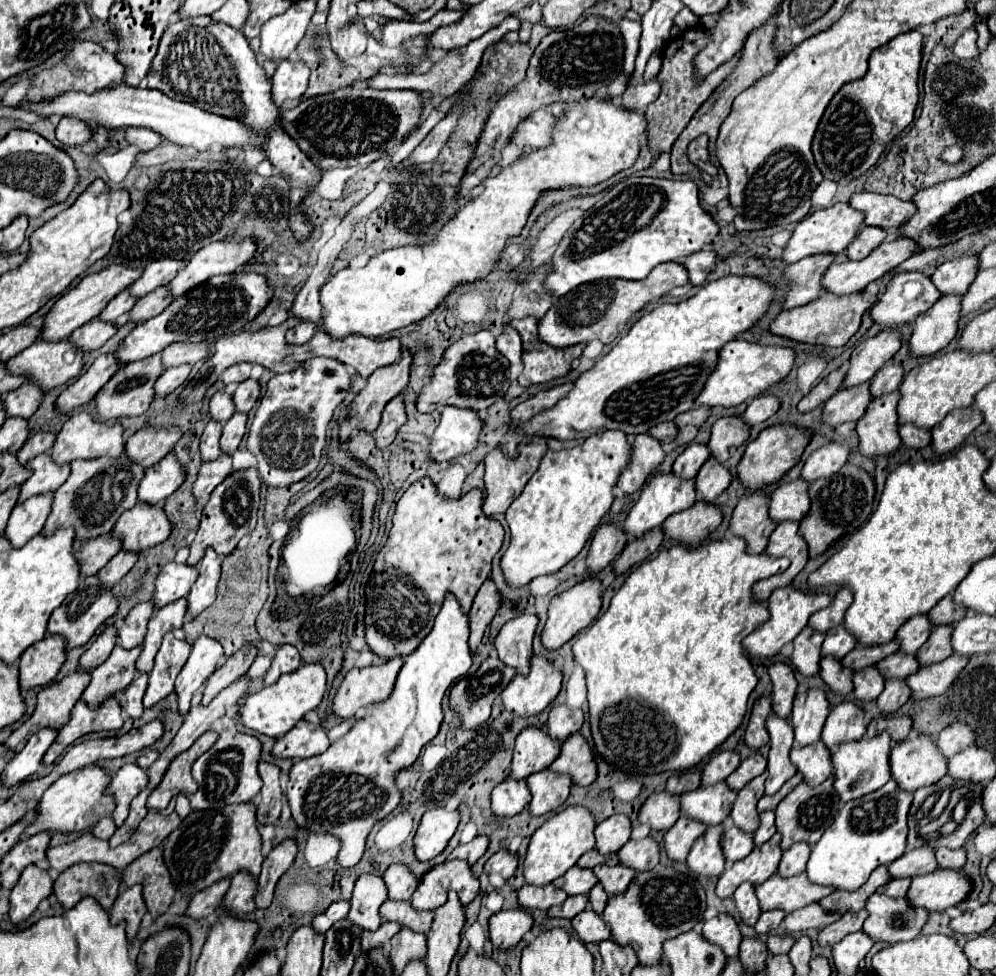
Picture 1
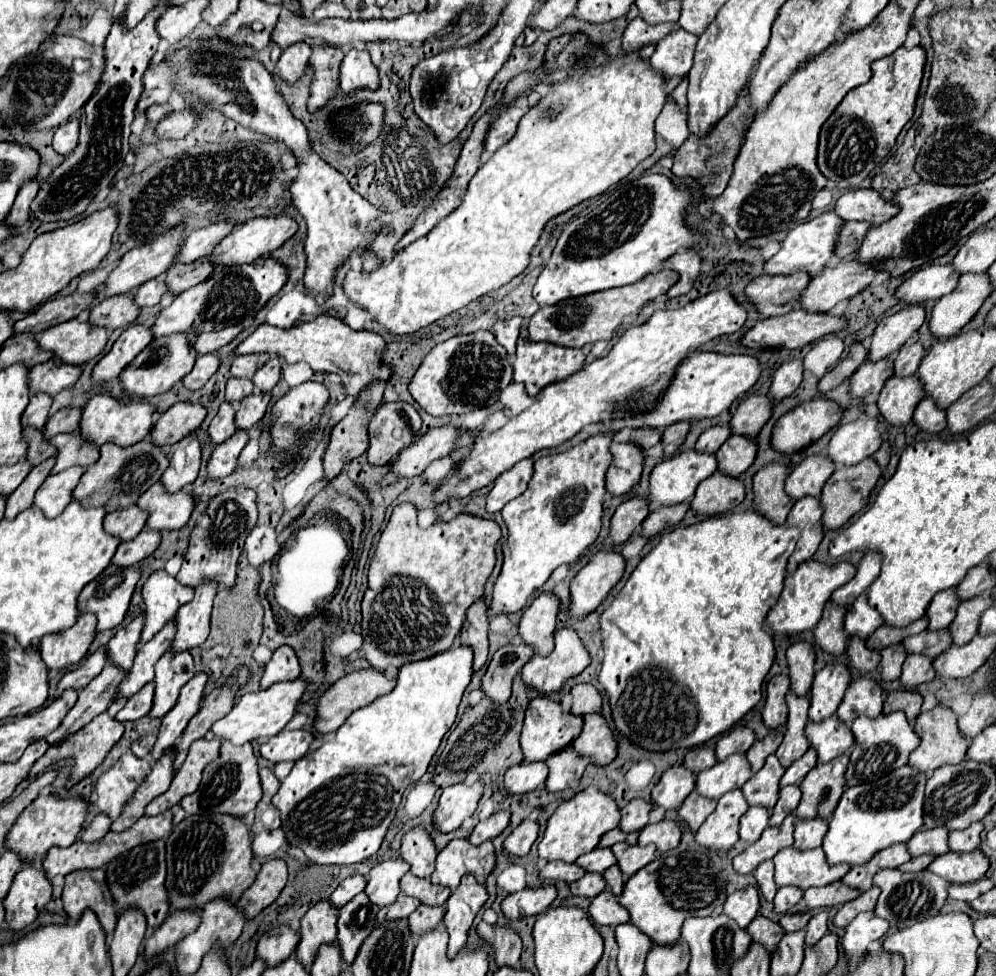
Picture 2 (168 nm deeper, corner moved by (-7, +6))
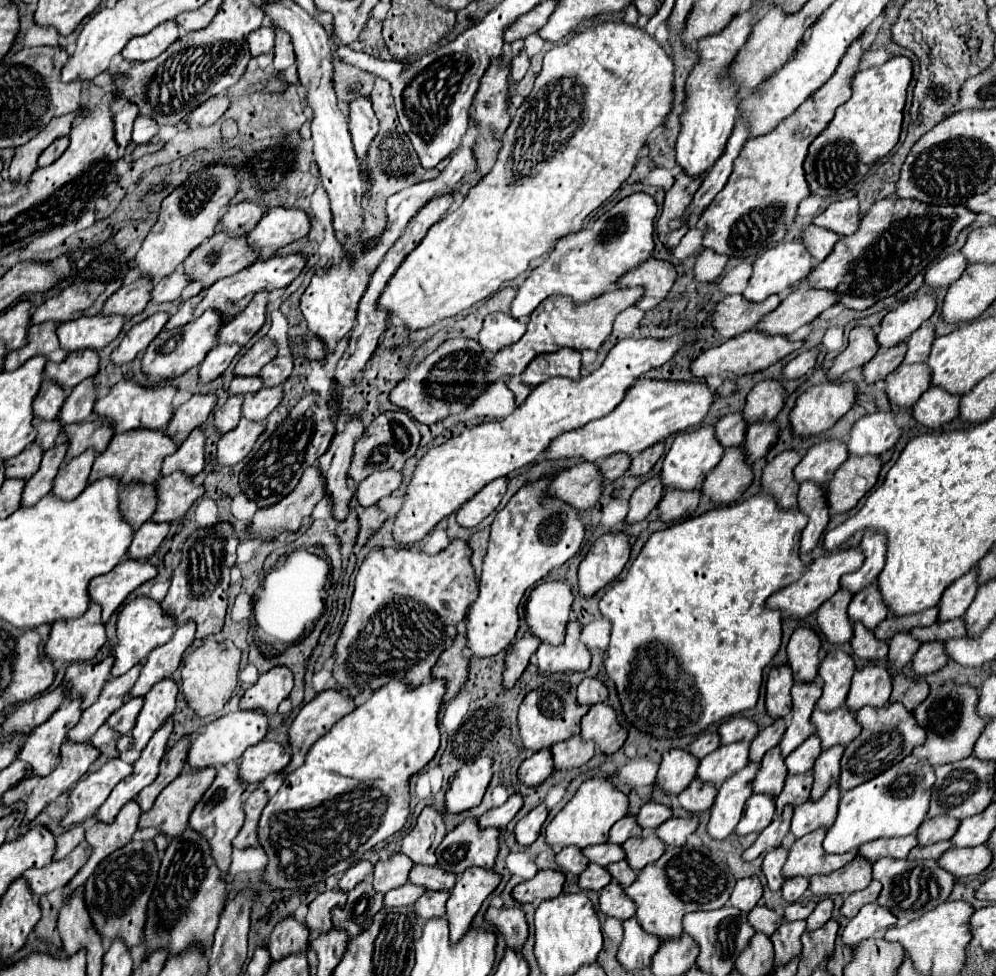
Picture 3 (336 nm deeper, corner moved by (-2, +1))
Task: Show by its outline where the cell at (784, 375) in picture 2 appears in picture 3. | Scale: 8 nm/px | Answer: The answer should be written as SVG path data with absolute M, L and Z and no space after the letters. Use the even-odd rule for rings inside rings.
M818 347L808 349L800 355L796 355L786 367L784 367L784 379L798 379L804 377L814 365L816 365L816 357L818 357Z

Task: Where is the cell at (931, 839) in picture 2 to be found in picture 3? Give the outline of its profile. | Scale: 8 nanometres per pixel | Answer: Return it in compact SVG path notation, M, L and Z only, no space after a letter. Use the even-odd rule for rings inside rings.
M934 817L934 819L926 819L920 827L918 827L918 845L926 847L932 845L936 841L944 841L950 839L956 829L958 829L960 821L954 821L954 817Z

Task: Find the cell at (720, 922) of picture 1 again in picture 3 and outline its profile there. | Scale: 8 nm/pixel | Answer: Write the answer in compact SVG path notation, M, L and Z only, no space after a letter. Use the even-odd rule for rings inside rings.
M756 875L744 877L744 879L740 879L740 881L736 883L728 905L738 907L738 909L742 909L742 911L748 913L748 911L752 911L752 909L758 905L758 901L762 899L762 891L764 891L764 889L762 889L760 877L756 877Z

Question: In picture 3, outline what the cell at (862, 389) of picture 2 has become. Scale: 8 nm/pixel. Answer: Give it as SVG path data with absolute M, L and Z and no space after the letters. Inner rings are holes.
M906 341L890 347L890 349L880 349L874 359L870 363L864 365L864 377L868 383L876 383L880 379L884 379L888 373L892 373L902 361L904 361L904 355L906 355Z

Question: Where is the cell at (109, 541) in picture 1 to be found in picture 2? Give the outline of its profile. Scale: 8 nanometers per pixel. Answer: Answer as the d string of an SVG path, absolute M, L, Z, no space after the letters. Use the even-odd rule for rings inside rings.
M129 506L125 510L117 510L117 512L107 514L103 520L103 526L105 526L107 534L119 538L121 542L127 542L143 530L145 520L147 520L145 512L141 512L137 506Z

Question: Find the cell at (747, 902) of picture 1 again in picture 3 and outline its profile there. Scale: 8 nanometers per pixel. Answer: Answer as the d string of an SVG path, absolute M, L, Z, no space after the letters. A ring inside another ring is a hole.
M778 847L774 851L770 851L762 863L762 871L766 875L766 881L768 881L768 887L772 891L778 891L784 883L784 877L782 877L782 865L786 863L786 853L788 849L786 847Z

